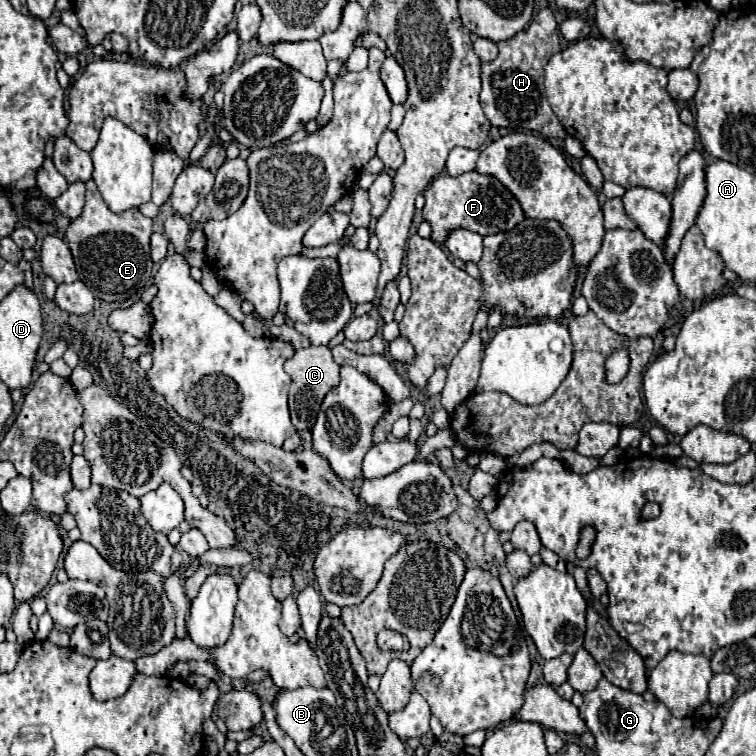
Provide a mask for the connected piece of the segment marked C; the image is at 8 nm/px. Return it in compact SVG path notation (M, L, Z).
M328 346L302 348L284 364L284 370L292 378L292 386L290 386L290 416L292 416L292 424L294 424L296 432L310 430L316 424L316 412L320 410L320 404L322 404L324 396L340 382L338 368L340 366L334 362L332 352L330 352Z

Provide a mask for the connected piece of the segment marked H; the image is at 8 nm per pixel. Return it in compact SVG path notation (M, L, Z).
M542 8L532 18L526 30L518 32L512 40L500 42L498 48L500 48L498 58L488 64L482 64L480 102L490 124L504 128L532 130L542 136L566 138L566 132L558 122L556 114L552 112L544 90L544 66L554 54L562 50L554 12L550 8Z

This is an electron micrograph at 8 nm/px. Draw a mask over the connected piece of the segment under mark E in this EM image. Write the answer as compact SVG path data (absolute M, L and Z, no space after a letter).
M94 180L86 184L86 204L80 218L70 222L66 240L72 250L78 278L104 302L124 302L152 284L150 260L152 220L140 210L114 214L102 200Z

